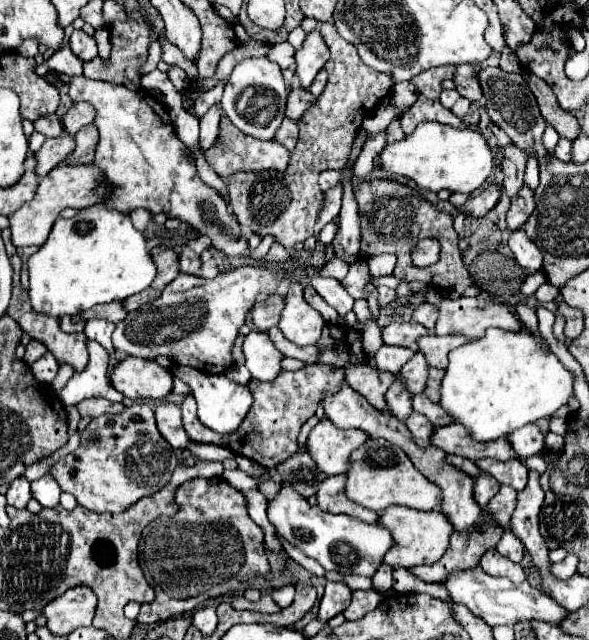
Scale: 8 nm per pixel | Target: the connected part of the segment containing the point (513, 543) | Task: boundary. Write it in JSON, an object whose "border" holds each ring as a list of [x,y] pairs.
{"border":[[[505,530],[505,534],[501,536],[501,542],[497,542],[495,550],[513,562],[521,562],[521,558],[523,558],[523,544],[519,538],[515,538],[515,534],[511,534],[511,530]]]}

